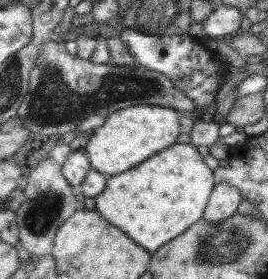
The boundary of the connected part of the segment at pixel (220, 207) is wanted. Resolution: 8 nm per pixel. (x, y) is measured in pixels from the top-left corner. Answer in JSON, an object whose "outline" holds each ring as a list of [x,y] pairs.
{"outline":[[[222,182],[215,187],[210,205],[207,207],[204,218],[217,223],[223,222],[239,212],[243,204],[243,193],[230,182]]]}

